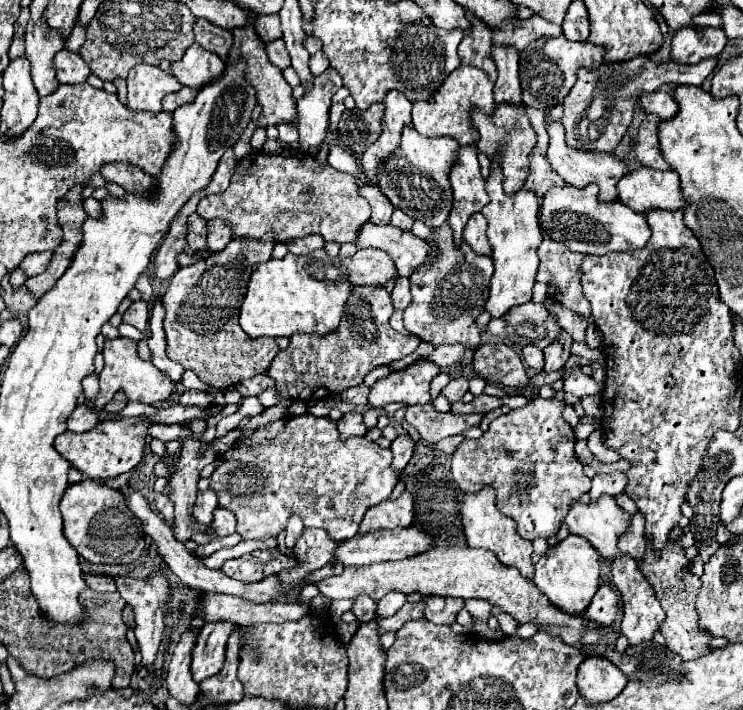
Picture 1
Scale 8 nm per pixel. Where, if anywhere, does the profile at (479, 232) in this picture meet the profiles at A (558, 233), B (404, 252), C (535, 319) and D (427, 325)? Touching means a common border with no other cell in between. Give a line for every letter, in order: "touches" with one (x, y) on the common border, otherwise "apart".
A: apart
B: apart
C: apart
D: touches (474, 250)

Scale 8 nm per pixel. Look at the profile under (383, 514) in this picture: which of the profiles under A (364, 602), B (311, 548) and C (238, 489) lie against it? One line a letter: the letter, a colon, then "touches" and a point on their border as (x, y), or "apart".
A: apart
B: apart
C: touches (367, 510)

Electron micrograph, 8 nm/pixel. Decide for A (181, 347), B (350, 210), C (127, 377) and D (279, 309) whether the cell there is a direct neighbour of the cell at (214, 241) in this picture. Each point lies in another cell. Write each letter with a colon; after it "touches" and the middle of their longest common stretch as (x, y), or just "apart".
A: touches (224, 247)
B: touches (225, 222)
C: apart
D: apart

